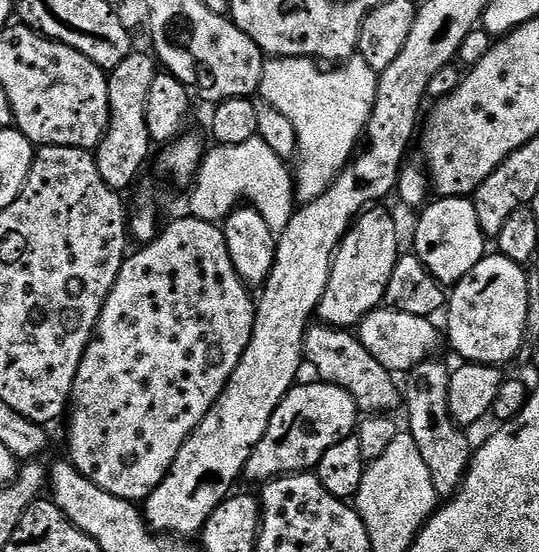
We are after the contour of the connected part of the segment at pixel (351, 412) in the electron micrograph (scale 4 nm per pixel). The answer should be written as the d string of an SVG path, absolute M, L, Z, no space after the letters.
M312 379L309 385L293 385L274 411L266 435L262 435L258 447L254 447L244 468L244 477L267 483L278 477L287 477L290 473L315 470L322 455L326 455L326 451L330 451L334 443L355 434L361 417L350 391L342 391L342 387L319 379Z

